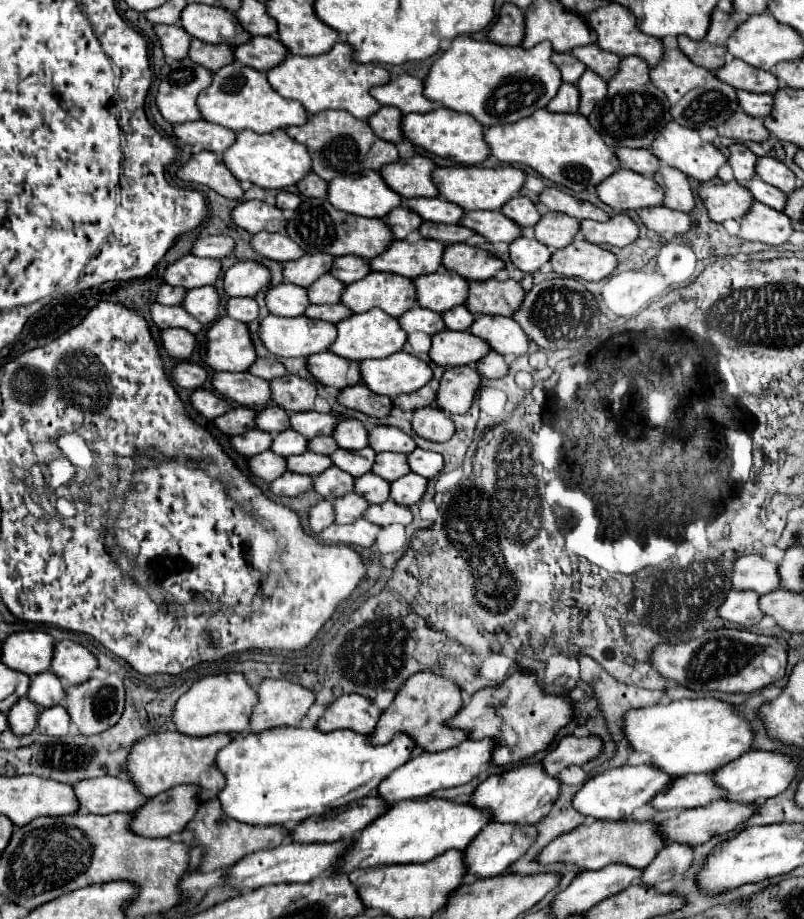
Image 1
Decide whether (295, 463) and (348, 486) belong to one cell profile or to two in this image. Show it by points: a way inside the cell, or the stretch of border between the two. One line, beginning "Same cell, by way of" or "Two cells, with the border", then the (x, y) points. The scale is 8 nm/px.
Two cells, with the border (313, 478), (316, 475), (322, 473), (322, 471), (325, 471), (328, 467), (331, 467), (332, 465)

